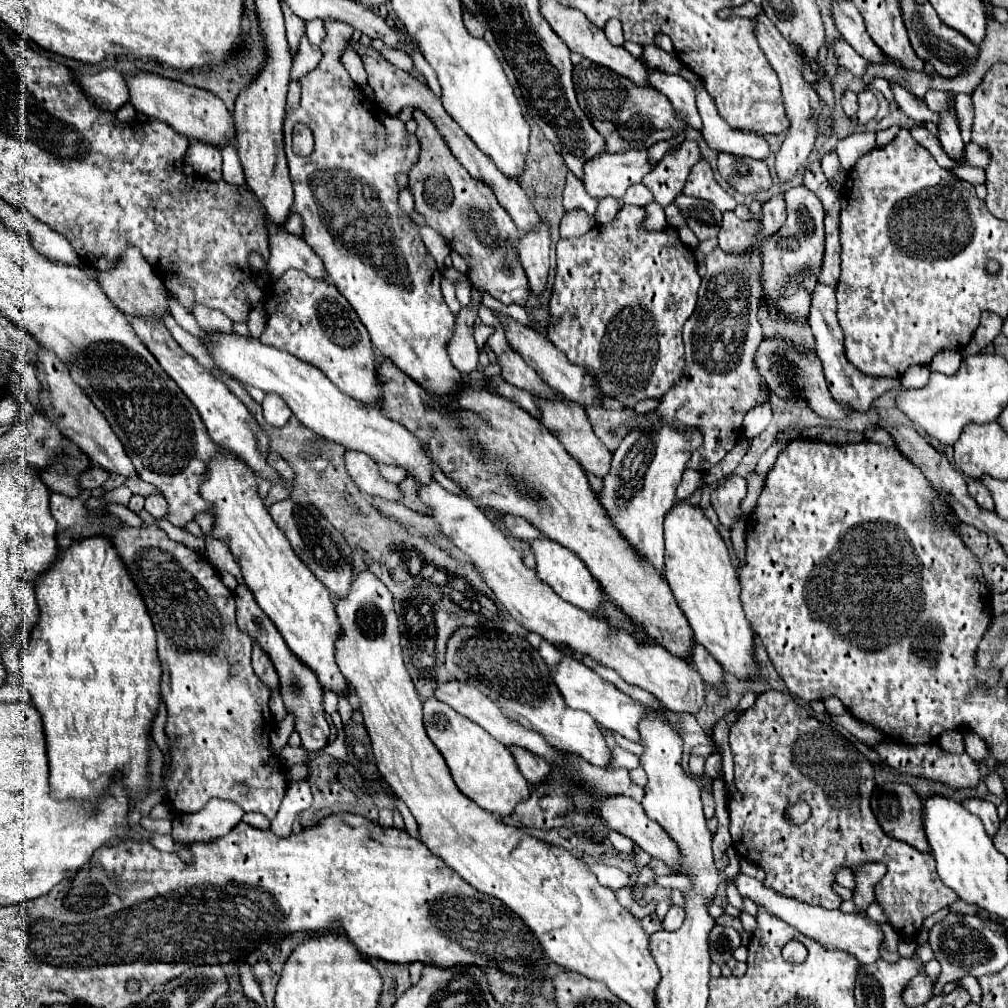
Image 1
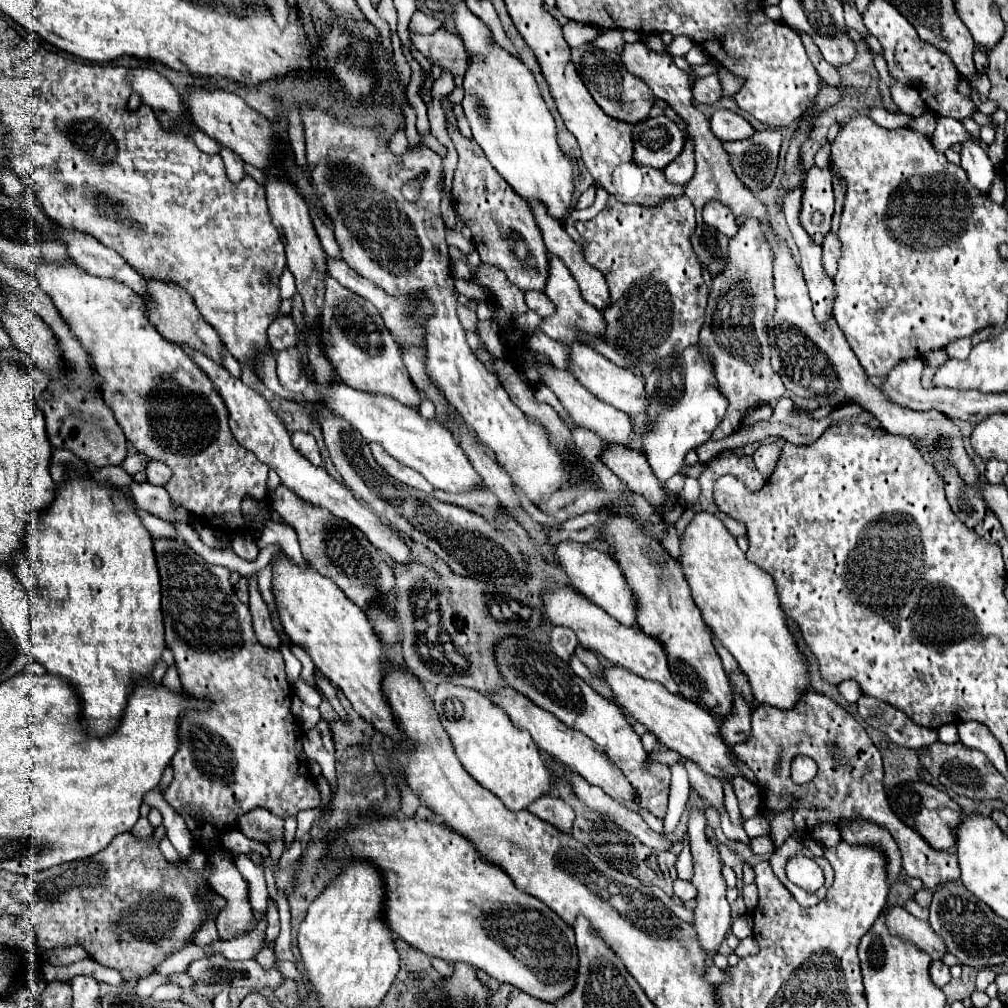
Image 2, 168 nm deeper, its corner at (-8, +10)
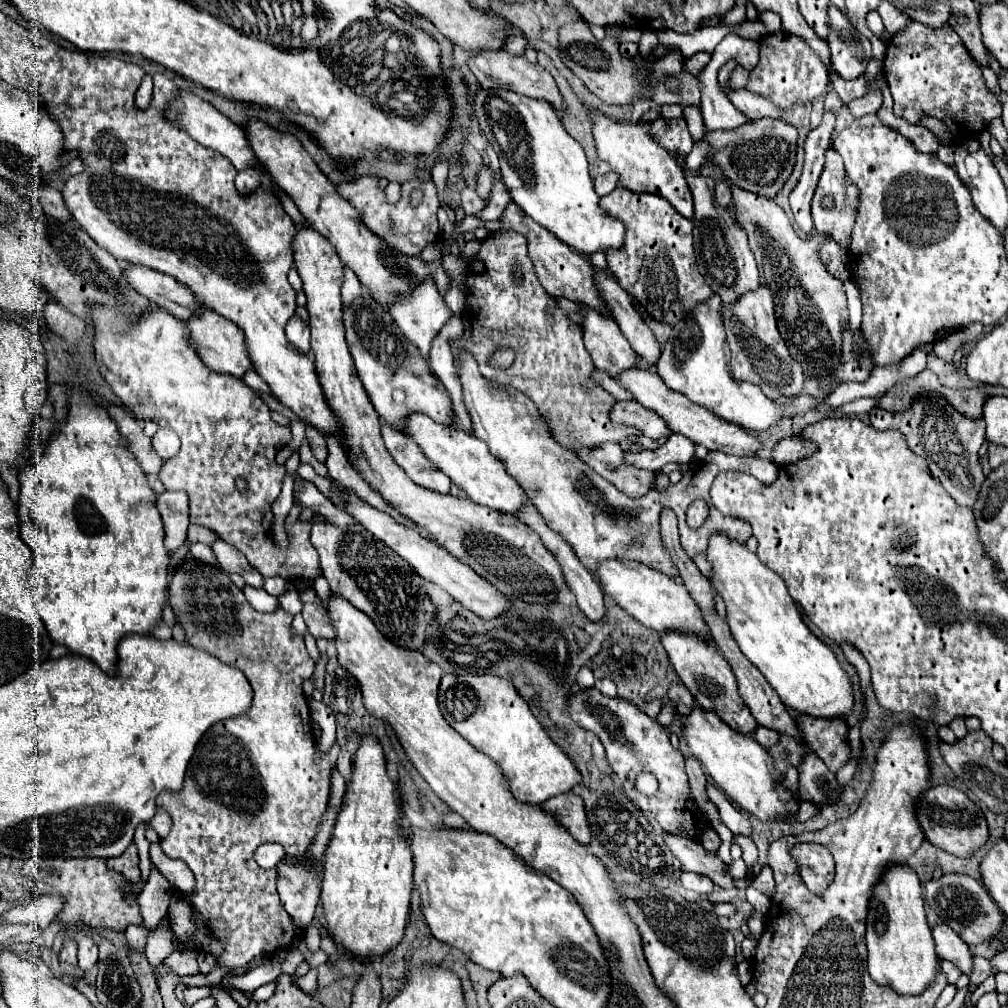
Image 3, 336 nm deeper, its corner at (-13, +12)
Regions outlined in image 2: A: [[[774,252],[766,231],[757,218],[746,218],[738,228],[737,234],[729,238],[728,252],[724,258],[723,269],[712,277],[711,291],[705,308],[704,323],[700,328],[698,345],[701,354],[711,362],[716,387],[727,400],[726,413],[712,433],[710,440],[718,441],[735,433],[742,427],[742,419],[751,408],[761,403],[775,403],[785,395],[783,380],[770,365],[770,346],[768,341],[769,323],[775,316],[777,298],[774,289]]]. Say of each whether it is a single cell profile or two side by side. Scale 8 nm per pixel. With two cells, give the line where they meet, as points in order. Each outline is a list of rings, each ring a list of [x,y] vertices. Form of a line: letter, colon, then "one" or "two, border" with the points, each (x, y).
A: one

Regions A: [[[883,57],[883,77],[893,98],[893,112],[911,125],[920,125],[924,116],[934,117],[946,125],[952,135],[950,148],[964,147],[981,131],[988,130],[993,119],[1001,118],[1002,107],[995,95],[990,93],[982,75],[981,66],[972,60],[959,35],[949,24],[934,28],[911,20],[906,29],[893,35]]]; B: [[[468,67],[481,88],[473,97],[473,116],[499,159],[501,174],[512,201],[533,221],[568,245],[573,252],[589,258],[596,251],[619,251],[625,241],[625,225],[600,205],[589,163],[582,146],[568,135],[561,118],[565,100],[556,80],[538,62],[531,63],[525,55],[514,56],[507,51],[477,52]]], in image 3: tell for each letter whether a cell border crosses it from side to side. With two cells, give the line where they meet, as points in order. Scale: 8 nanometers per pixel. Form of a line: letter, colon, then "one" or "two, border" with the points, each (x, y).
A: one
B: two, border (481, 87), (504, 88), (531, 98), (541, 99), (547, 102), (561, 117)

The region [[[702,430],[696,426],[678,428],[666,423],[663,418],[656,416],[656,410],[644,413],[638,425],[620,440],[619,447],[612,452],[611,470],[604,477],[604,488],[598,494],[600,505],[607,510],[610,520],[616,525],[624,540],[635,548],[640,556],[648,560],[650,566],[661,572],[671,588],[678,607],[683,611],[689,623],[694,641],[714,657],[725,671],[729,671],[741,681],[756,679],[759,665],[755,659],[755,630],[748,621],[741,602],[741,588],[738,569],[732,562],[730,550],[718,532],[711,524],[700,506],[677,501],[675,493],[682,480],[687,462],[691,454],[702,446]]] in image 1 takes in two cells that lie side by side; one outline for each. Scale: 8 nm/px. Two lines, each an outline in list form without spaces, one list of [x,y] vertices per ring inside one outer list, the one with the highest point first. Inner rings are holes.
[[[656,410],[649,411],[644,413],[638,425],[623,440],[620,440],[619,447],[612,452],[610,473],[602,480],[604,488],[598,494],[600,505],[607,510],[610,520],[622,533],[624,540],[627,540],[628,544],[635,548],[640,556],[648,560],[656,572],[661,572],[661,574],[664,574],[664,519],[677,501],[676,489],[682,480],[681,475],[686,469],[687,462],[691,454],[702,446],[702,443],[701,428],[696,426],[678,428],[674,424],[666,423],[660,416],[656,416]]]
[[[676,501],[664,519],[664,577],[689,623],[694,641],[741,681],[756,679],[755,630],[741,602],[738,569],[730,550],[700,506]]]

